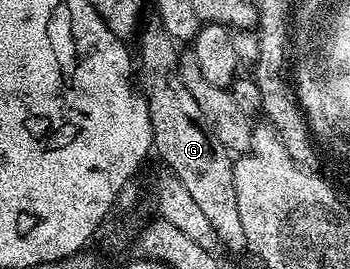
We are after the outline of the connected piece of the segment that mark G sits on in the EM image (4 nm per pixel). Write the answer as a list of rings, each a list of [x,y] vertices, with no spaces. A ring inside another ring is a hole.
[[[151,19],[146,25],[147,22],[138,38],[137,81],[149,107],[154,152],[159,152],[160,159],[168,165],[166,168],[179,177],[190,197],[201,207],[219,237],[220,246],[231,253],[244,252],[247,240],[237,207],[237,187],[233,183],[233,154],[217,139],[209,123],[205,123],[205,115],[201,115],[193,95],[189,95],[189,87],[185,87],[175,38],[170,37],[158,19]]]

